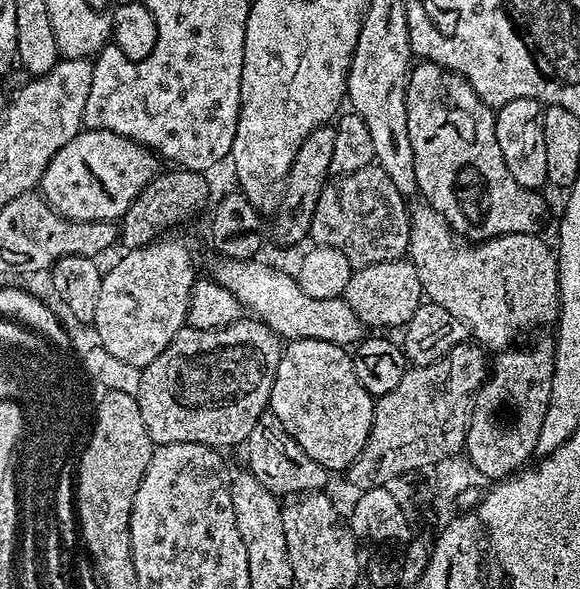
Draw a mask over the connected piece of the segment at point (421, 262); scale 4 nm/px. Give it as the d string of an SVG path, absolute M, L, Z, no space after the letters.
M428 203L412 206L408 214L410 241L407 259L419 275L422 294L432 304L451 311L455 319L469 326L472 340L489 351L504 351L520 333L552 326L559 316L557 299L557 255L537 233L512 233L490 241L470 243L457 236L449 224Z

